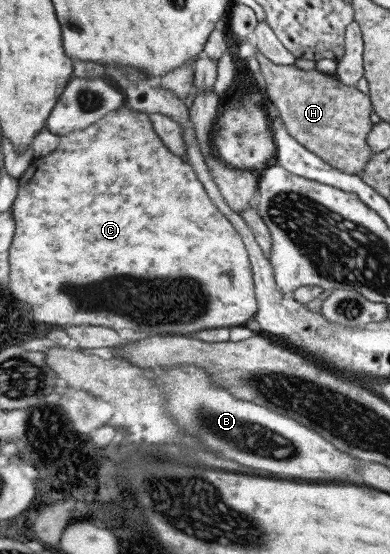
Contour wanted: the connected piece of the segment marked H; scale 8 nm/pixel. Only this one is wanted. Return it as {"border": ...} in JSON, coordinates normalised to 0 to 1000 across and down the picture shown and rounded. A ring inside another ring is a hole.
{"border":[[[667,96],[656,97],[656,105],[664,114],[667,135],[662,139],[669,146],[669,166],[677,166],[677,171],[708,193],[736,242],[846,301],[892,316],[921,316],[954,280],[936,253],[954,226],[944,213],[951,200],[946,173],[933,171],[908,155],[877,153],[856,134],[826,134],[808,125],[774,126],[754,116],[708,119]]]}

